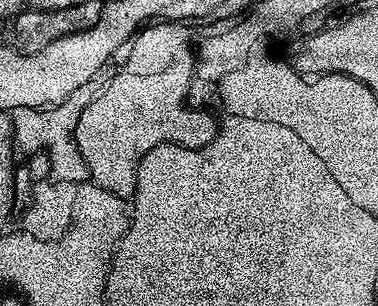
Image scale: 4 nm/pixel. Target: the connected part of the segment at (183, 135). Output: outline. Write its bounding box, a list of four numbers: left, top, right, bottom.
[74,26,220,194]

